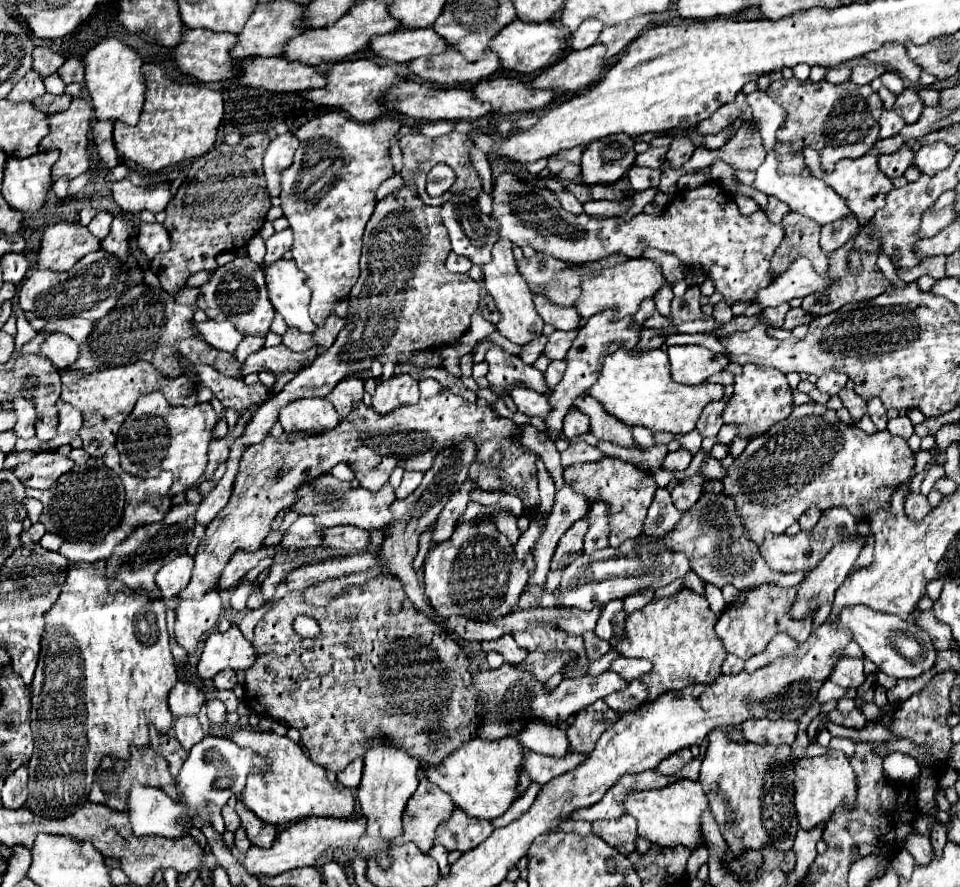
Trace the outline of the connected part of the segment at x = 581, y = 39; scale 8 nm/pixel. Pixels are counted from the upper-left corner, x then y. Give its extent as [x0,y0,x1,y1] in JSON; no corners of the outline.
[571,19,603,49]

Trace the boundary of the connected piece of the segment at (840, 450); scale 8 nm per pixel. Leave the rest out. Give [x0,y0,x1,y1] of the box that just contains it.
[723,403,913,543]

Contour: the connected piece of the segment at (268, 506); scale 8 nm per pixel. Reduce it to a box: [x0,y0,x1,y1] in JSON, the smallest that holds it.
[179,379,539,599]

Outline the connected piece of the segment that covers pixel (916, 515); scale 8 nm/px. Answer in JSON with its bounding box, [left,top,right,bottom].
[905,491,931,521]

